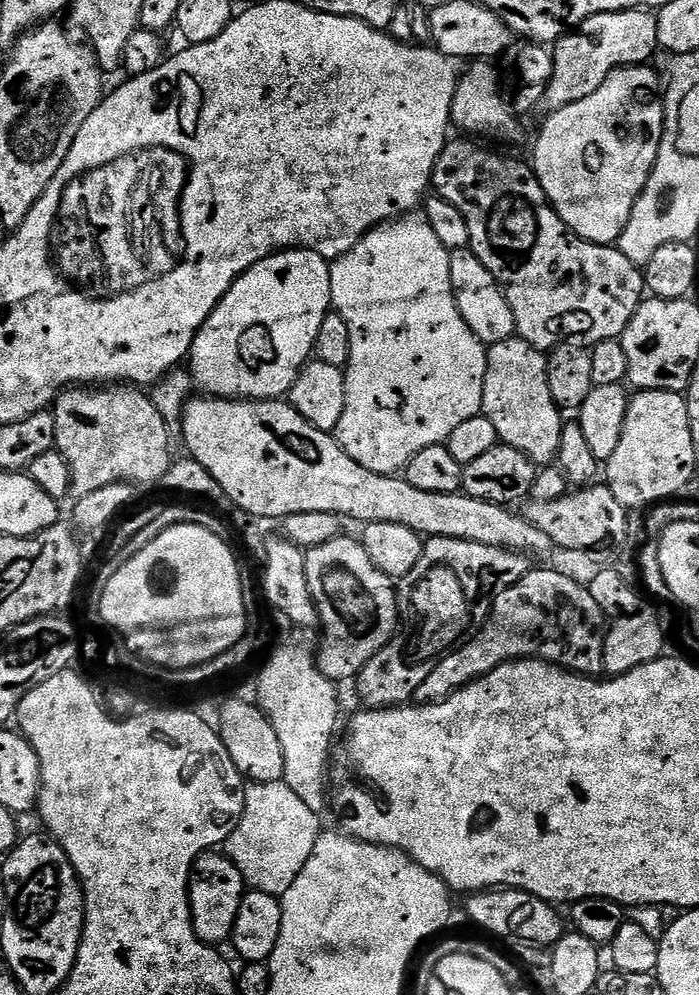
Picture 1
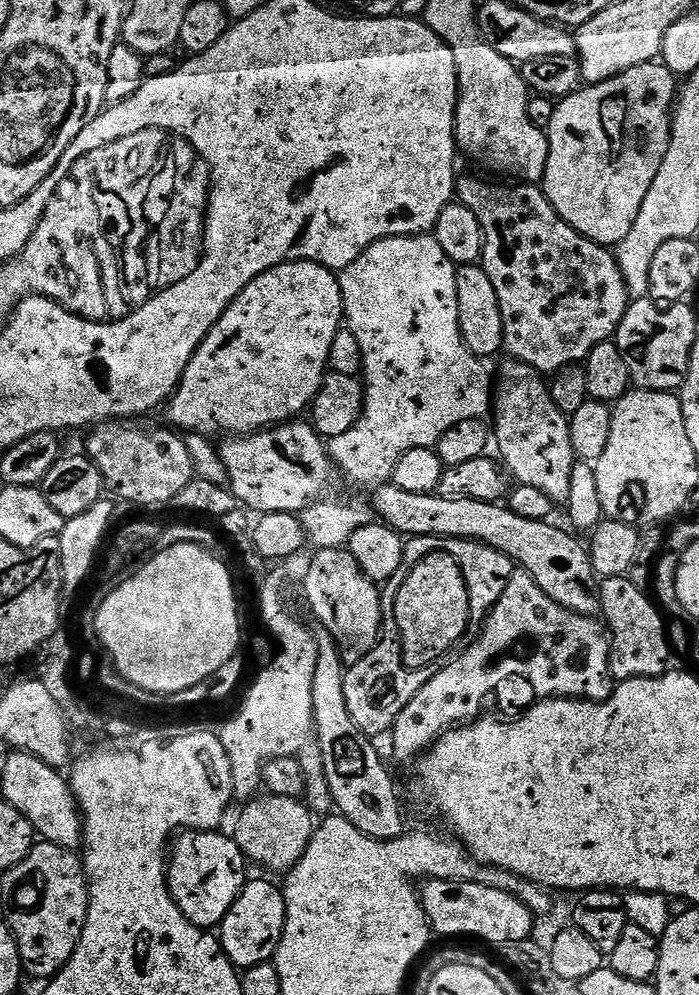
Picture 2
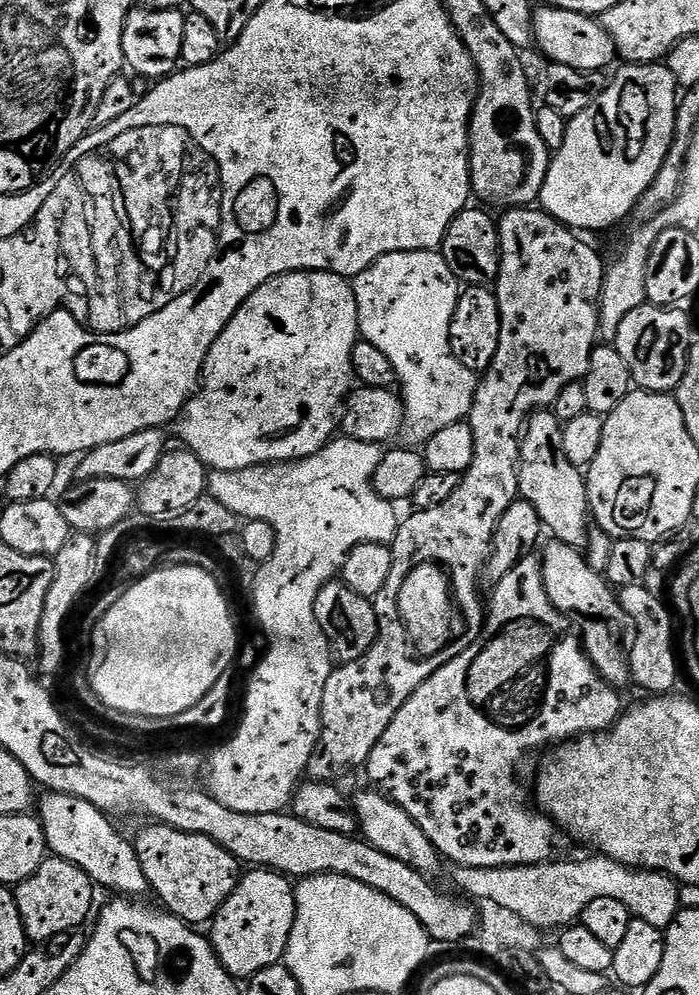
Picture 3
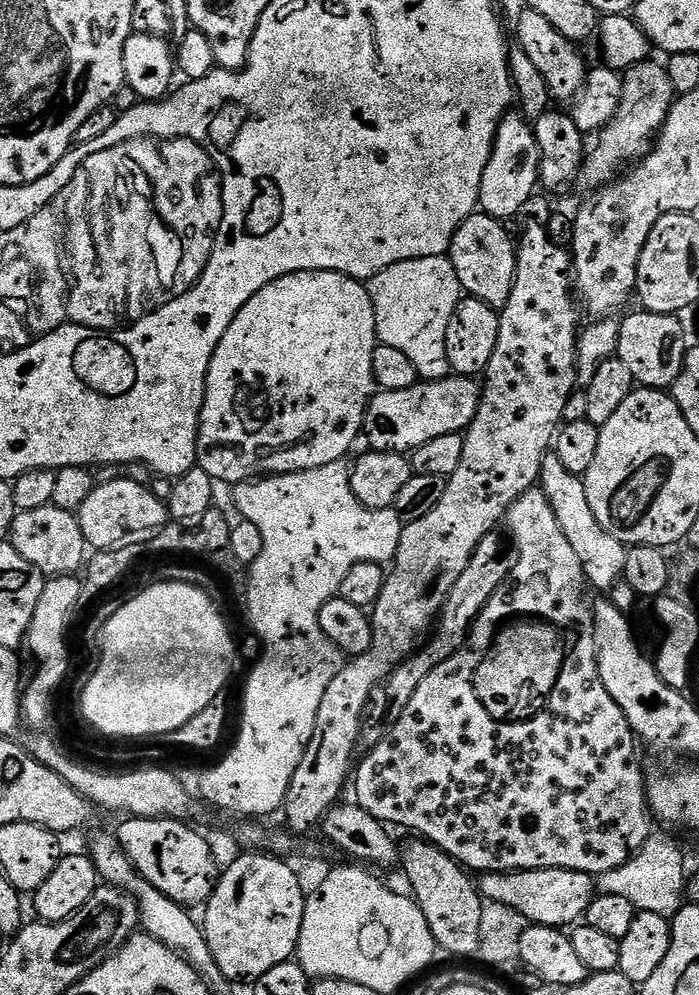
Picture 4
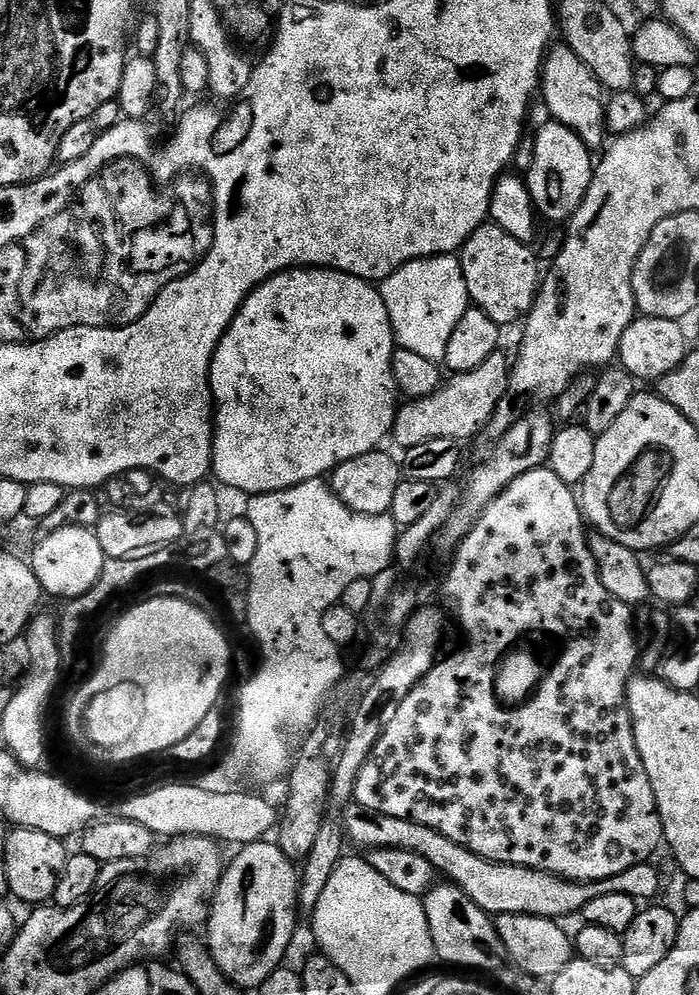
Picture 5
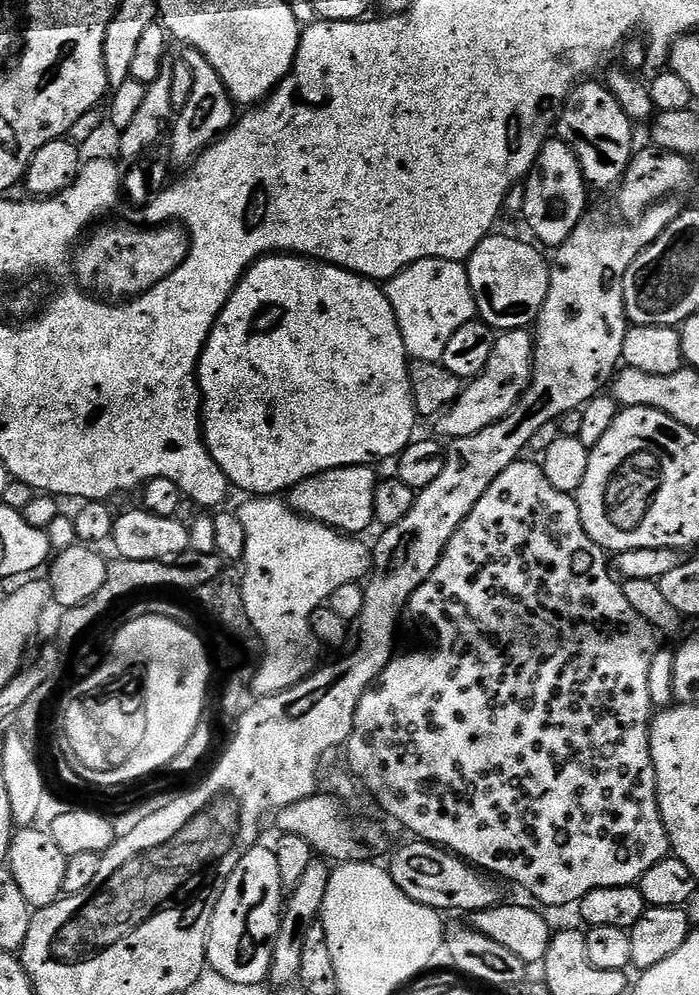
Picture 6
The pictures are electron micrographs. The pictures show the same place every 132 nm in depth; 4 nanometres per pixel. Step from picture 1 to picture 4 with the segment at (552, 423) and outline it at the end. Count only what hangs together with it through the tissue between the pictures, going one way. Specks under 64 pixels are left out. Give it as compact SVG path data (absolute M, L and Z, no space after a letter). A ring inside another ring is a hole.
M550 454L542 462L538 487L540 491L546 494L550 506L558 518L558 526L562 526L562 534L566 534L566 538L570 541L570 546L574 550L574 554L578 554L578 562L582 562L585 581L591 587L593 584L596 588L612 588L616 583L619 585L624 574L628 548L622 542L618 542L618 538L614 538L614 534L602 530L598 518L594 518L594 510L590 510L590 498L586 498L586 486L583 479L570 474L570 470L566 470L566 466L562 466L562 458Z

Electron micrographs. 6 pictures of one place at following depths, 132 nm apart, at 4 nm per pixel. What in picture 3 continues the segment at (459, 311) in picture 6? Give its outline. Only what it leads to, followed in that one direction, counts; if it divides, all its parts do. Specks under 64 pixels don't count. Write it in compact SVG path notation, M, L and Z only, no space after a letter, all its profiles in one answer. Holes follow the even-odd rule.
M414 250L413 252L386 254L382 258L378 258L378 262L374 262L366 270L362 270L362 274L358 274L351 281L351 285L354 290L354 298L358 302L358 326L360 327L361 337L366 342L374 342L374 346L378 346L378 350L382 350L382 354L386 354L386 358L390 358L390 366L394 366L398 395L404 405L402 436L404 432L405 438L408 439L405 441L412 446L423 446L427 440L434 438L434 434L438 434L438 430L467 421L470 410L474 406L474 394L476 393L478 376L477 373L466 370L466 366L462 366L462 362L458 362L458 358L454 358L452 347L450 346L450 322L454 318L454 310L458 306L462 285L457 280L454 270L450 270L450 266L446 266L446 258L436 250L430 252Z

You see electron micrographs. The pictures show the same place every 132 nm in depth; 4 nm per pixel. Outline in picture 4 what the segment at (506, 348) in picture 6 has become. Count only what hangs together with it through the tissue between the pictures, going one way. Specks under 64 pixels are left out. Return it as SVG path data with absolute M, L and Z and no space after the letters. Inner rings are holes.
M449 374L442 380L418 382L406 390L377 391L364 415L363 439L373 452L411 453L418 446L442 438L442 434L463 433L472 425L480 405L481 385L475 379Z

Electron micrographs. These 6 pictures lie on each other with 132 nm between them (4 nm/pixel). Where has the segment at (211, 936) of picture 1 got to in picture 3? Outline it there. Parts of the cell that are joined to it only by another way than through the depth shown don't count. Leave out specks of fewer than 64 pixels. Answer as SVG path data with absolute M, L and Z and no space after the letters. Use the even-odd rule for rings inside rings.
M159 822L144 828L134 840L149 889L167 911L189 926L207 925L236 888L238 862L218 842Z

